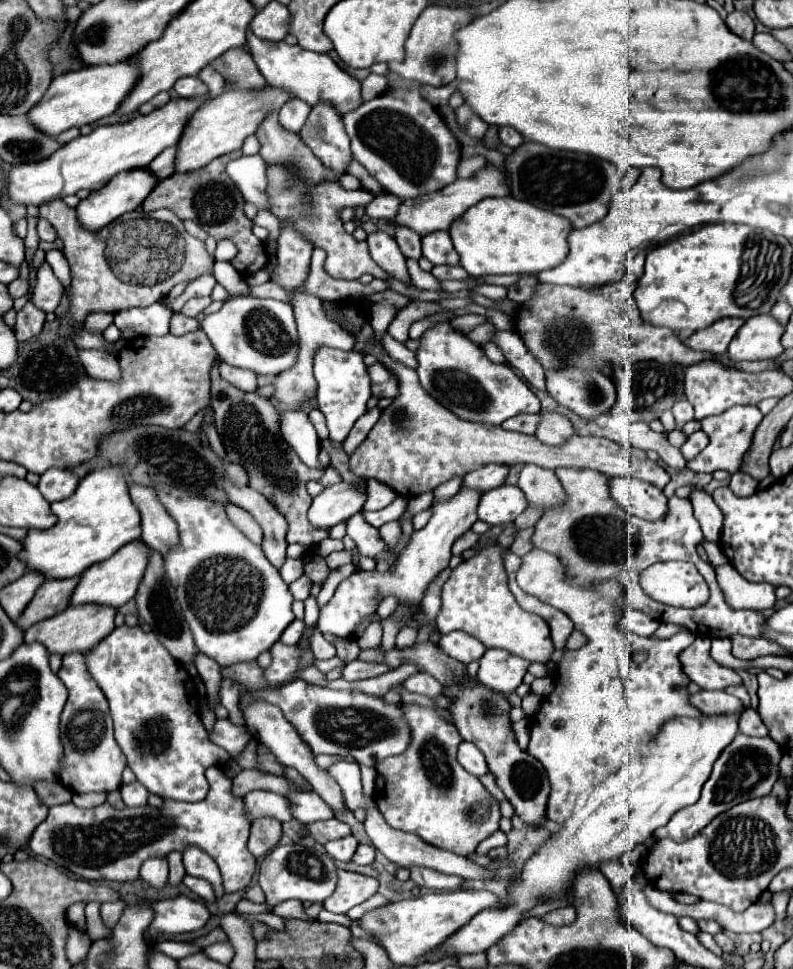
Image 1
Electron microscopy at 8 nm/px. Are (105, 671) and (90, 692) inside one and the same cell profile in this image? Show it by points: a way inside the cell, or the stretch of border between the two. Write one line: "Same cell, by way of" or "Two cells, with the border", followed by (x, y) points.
Two cells, with the border (85, 653), (88, 670), (108, 699), (115, 741), (126, 755), (127, 763)

